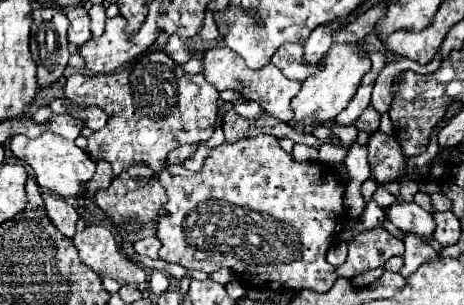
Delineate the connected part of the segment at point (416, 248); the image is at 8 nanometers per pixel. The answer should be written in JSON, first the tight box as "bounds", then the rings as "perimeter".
{"bounds":[400,233,438,277],"perimeter":[[[407,233],[406,235],[404,237],[404,267],[400,269],[400,273],[404,277],[412,275],[420,265],[424,265],[424,263],[428,263],[428,261],[438,257],[438,253],[430,245],[426,245],[419,237],[412,233]]]}

